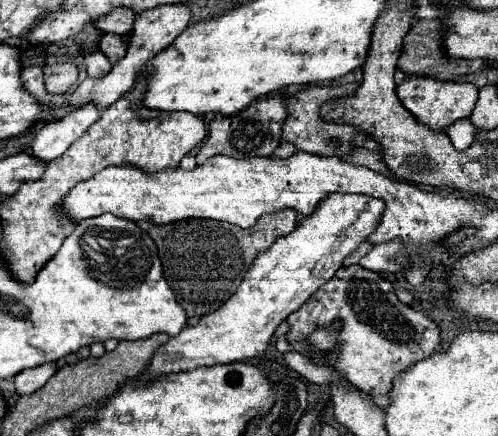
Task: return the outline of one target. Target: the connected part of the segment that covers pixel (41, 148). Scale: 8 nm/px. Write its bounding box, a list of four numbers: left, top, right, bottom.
[30,104,102,162]

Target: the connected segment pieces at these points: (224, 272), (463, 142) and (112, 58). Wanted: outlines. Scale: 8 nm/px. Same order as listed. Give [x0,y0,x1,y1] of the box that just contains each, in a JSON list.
[[148,210,298,316],[446,118,476,150],[100,33,127,64]]

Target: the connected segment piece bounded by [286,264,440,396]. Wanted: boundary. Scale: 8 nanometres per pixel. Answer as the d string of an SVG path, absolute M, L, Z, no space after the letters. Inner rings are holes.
M358 264L340 268L332 278L332 288L320 288L300 310L292 312L286 322L290 326L286 340L294 352L312 364L332 366L370 396L388 394L398 372L430 356L440 346L438 326L422 310L412 310L402 304L392 282ZM336 320L340 320L336 346L330 352L316 350L308 336L320 328L332 328Z

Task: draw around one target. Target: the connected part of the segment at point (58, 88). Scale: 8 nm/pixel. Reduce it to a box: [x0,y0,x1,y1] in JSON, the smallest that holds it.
[44,64,78,94]

